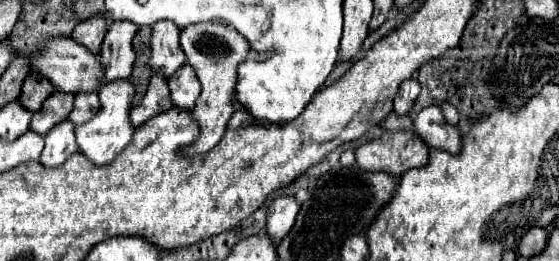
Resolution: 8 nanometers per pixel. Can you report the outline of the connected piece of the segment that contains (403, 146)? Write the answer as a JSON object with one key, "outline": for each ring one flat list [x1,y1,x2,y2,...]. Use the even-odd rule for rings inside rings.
{"outline":[[383,131,379,139,357,147,355,161,363,171,385,171,401,177,407,169,427,163,429,147,413,131]]}

